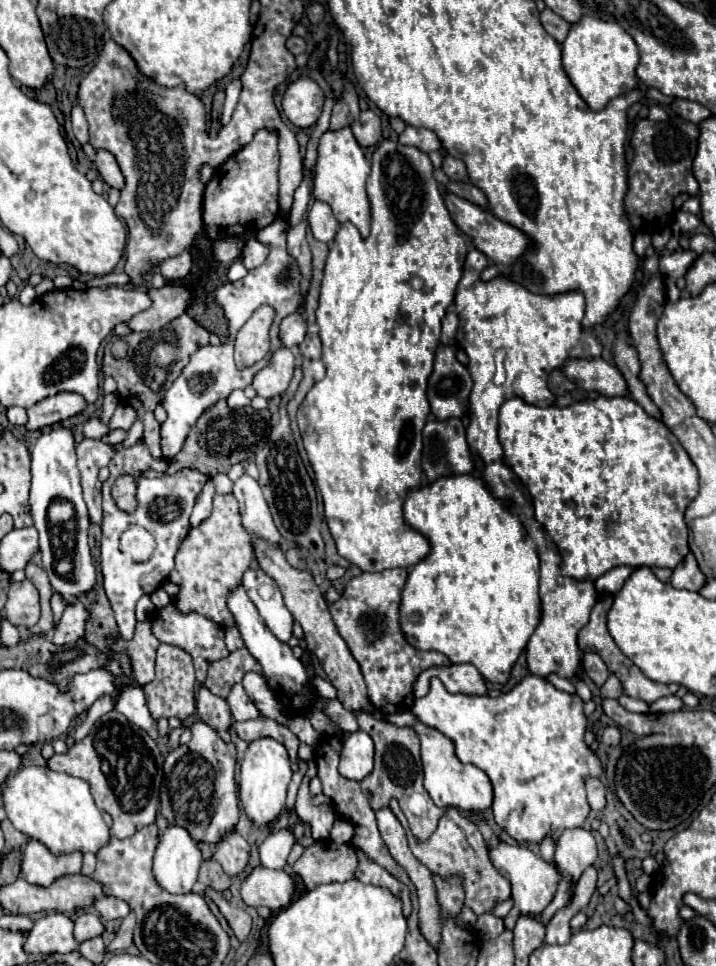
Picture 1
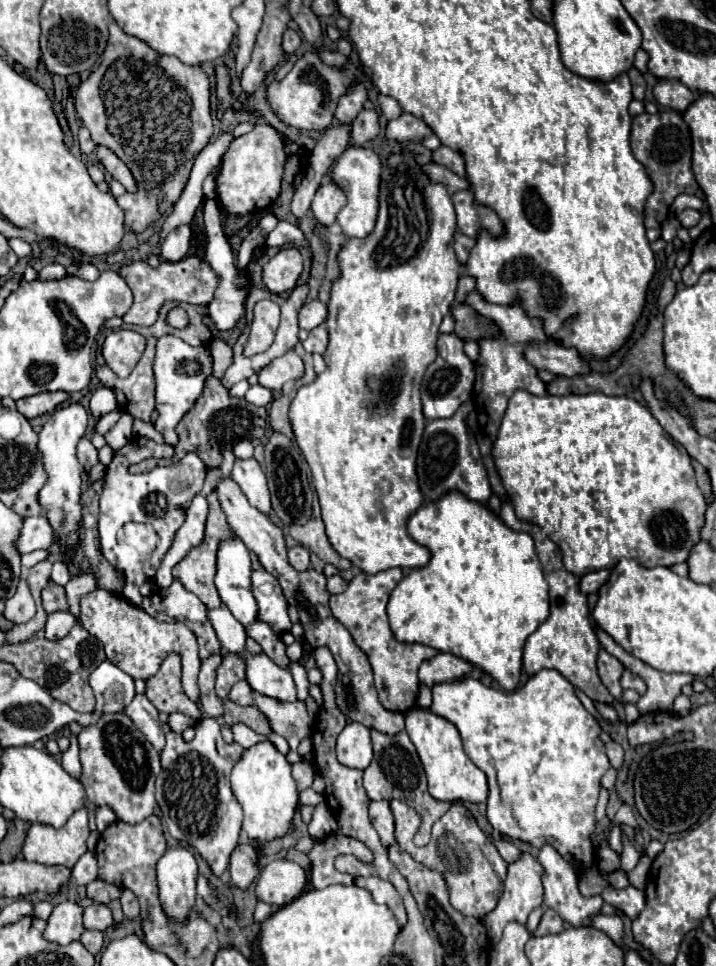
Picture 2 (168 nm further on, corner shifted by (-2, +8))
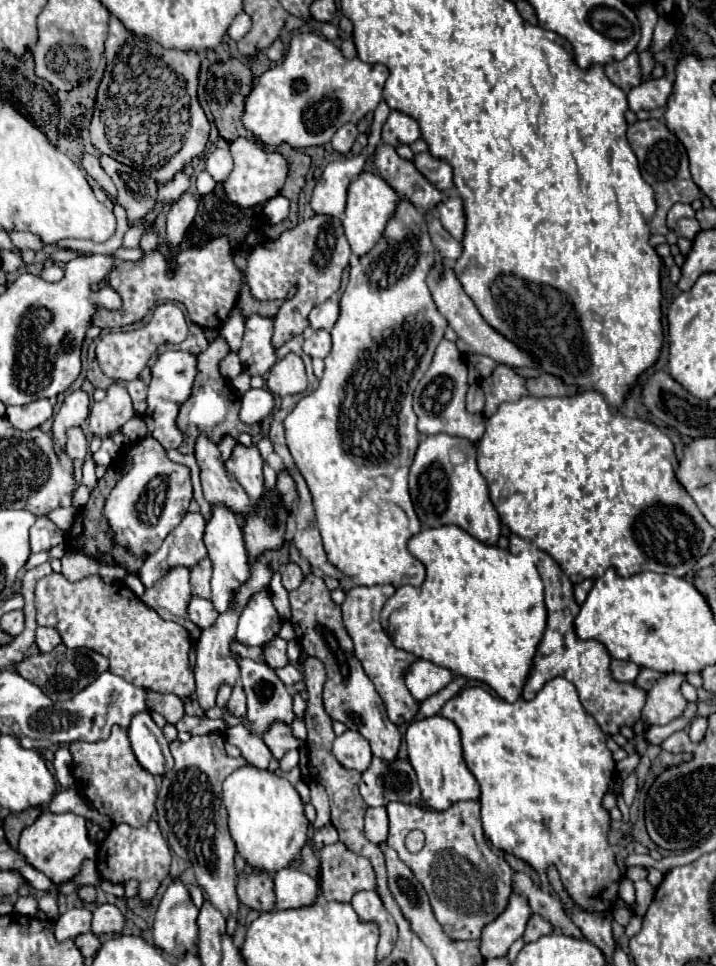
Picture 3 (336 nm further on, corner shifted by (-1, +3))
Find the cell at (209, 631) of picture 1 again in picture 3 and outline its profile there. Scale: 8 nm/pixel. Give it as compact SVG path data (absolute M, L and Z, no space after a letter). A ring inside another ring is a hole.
M186 567L170 569L168 575L162 577L152 589L146 589L140 599L163 617L180 621L188 629L192 641L198 641L202 629L198 629L198 625L194 625L188 617L188 603L192 599L188 573L190 571Z

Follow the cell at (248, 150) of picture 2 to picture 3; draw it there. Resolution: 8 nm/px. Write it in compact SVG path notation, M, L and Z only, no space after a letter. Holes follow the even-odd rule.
M238 137L236 141L232 141L230 153L234 159L234 169L224 181L224 191L232 203L240 207L252 207L280 195L288 173L288 163L280 153L266 151L258 141L252 141L246 137Z

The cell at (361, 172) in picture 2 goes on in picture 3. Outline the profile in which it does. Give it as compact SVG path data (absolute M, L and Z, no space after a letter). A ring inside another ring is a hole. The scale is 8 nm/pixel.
M362 171L350 181L346 213L344 213L342 225L344 225L344 231L346 231L346 239L352 247L352 253L356 253L360 257L360 255L368 253L374 247L374 243L382 235L382 229L384 229L386 221L390 219L390 213L394 213L396 201L398 201L396 191L376 173Z

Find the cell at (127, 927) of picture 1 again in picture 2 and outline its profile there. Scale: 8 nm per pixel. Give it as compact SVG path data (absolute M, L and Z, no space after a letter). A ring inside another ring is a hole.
M123 890L121 892L121 906L123 906L123 914L125 918L135 918L139 914L139 902L137 896L131 890Z

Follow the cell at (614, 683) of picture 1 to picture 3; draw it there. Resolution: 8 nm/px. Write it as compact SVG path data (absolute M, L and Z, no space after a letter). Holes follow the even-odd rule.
M642 669L642 671L638 673L638 677L636 677L634 685L636 685L636 687L640 687L640 689L644 689L644 691L648 691L648 689L654 685L654 681L656 681L658 677L662 677L662 673L652 671L652 669Z

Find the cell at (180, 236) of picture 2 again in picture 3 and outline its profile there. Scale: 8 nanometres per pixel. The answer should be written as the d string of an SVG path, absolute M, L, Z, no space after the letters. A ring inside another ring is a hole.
M184 193L170 209L168 213L168 223L166 223L166 237L168 237L168 247L172 251L178 249L178 245L184 239L184 233L188 231L188 227L192 225L194 217L196 217L196 207L198 207L198 199L190 193Z

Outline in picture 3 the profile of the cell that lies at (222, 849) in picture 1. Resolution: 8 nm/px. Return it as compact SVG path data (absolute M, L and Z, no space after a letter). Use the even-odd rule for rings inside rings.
M240 873L236 883L238 899L256 911L272 911L274 907L274 889L272 875L264 873Z

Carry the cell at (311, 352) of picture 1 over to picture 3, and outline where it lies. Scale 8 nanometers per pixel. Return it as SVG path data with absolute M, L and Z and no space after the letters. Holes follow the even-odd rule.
M324 329L312 331L312 335L304 339L304 353L324 359L330 353L330 333Z

